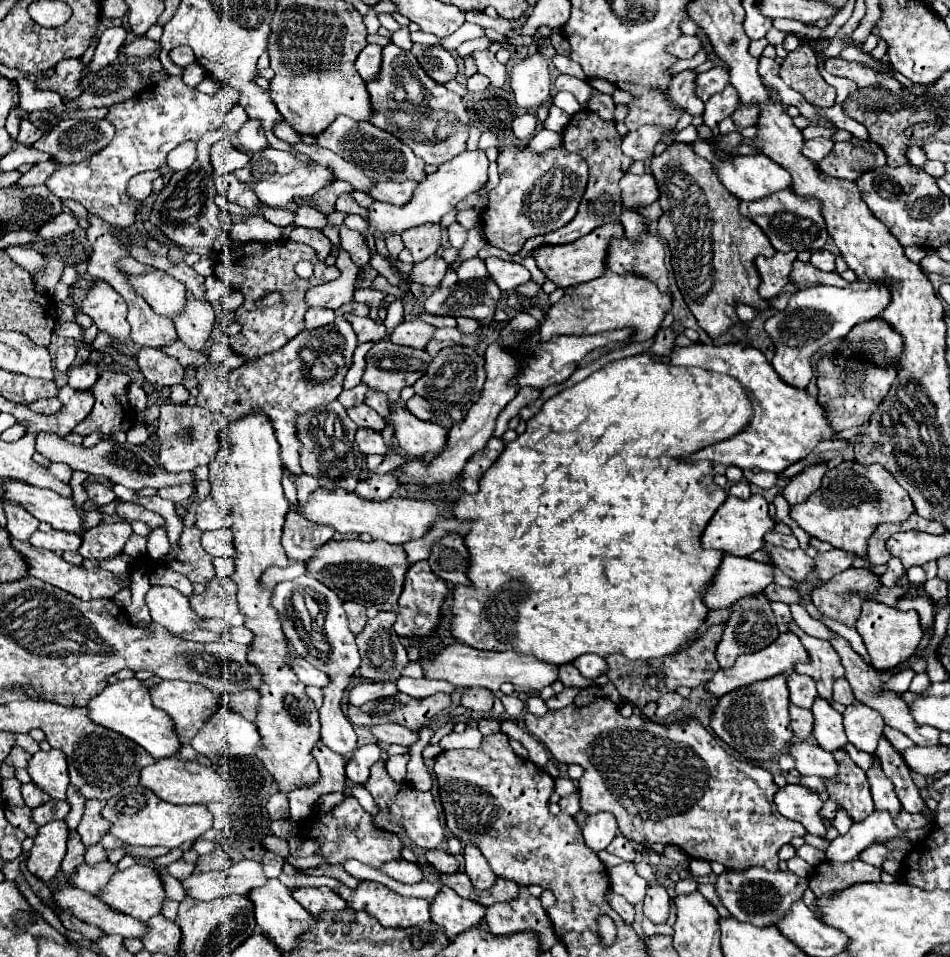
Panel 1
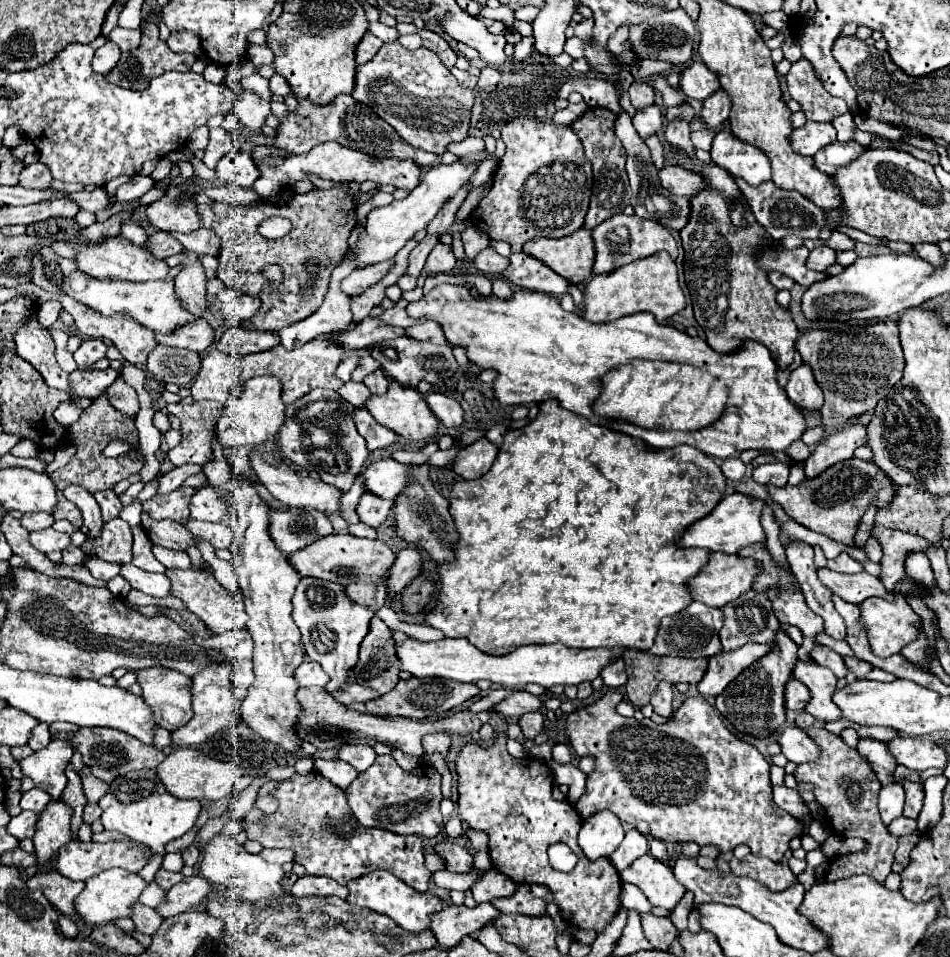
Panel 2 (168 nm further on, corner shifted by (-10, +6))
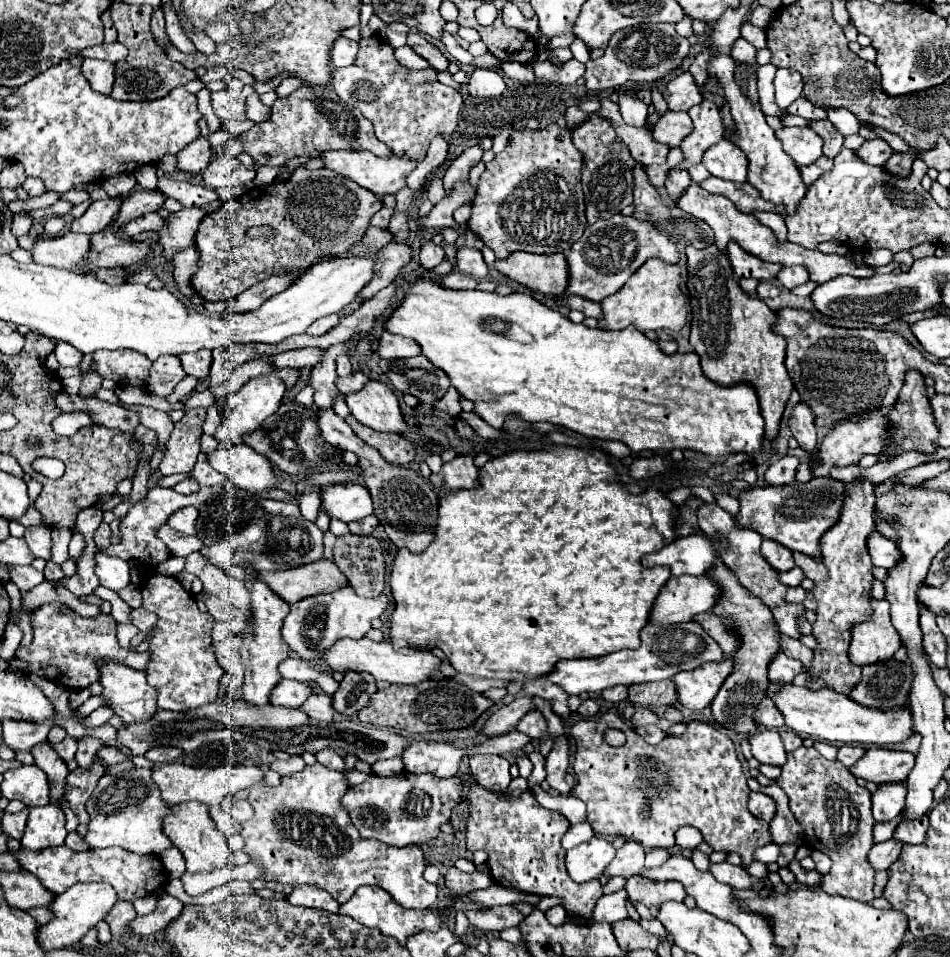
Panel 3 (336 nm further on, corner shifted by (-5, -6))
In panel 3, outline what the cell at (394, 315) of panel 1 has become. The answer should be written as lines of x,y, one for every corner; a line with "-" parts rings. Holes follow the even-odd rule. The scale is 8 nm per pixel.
420,276
386,322
386,330
414,338
422,346
422,354
450,376
452,386
474,402
474,412
494,428
502,428
510,416
526,422
552,422
584,436
620,440
632,452
678,448
722,458
764,448
764,418
752,384
714,384
704,376
696,352
666,354
634,326
618,332
588,328
570,322
524,292
500,296
480,290
448,290
440,286
440,278
-
492,320
502,322
500,332
490,330
-
682,406
692,406
694,412
686,412

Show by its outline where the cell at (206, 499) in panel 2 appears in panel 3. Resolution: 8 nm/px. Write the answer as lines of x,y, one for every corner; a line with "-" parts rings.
186,506
186,508
178,510
178,512
174,512
174,514
170,516
168,524
170,524
174,530
182,532
182,534
196,534
196,520
198,520
198,508

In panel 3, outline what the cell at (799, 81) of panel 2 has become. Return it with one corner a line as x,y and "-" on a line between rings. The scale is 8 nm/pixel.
810,120
808,124
814,132
818,132
824,140
824,156
834,158
844,142
844,136
838,132
838,128
830,120

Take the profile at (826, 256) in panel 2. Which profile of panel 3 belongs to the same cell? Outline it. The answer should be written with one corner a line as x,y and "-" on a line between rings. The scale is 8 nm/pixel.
790,266
790,268
782,268
778,274
778,282
786,288
796,288
804,282
808,282
808,272
802,266

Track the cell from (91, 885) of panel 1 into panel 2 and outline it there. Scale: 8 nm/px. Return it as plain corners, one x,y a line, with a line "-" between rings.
71,840
69,844
65,844
59,852
57,852
57,860
55,860
55,868
59,874
71,878
71,880
87,880
87,876
95,876
99,872
103,872
105,868
125,868
129,872
139,872
145,864
147,864
147,856
143,852
143,848
137,842
81,842
81,840

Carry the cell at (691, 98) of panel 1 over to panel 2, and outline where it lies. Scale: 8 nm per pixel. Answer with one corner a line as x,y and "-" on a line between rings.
683,120
669,122
665,128
665,140
669,142
671,148
683,150
691,158
695,156
695,146
689,140
689,122
683,122

